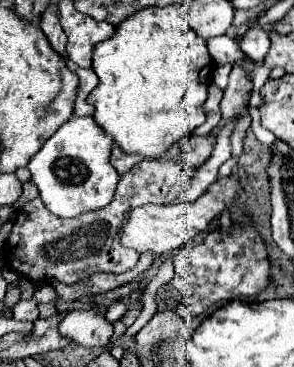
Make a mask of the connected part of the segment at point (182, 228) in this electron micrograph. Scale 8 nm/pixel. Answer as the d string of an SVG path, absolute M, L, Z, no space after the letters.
M221 177L217 183L213 183L205 195L201 195L195 203L173 203L173 205L141 205L129 211L127 223L121 233L121 245L135 249L137 253L153 253L161 257L163 253L169 253L173 249L183 247L191 239L195 239L201 231L207 229L207 225L217 219L223 211L223 207L231 207L235 193L239 191L239 179L237 177Z

